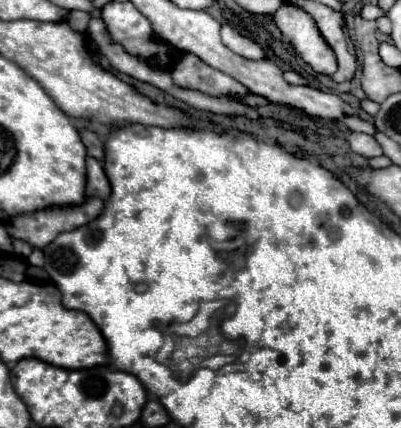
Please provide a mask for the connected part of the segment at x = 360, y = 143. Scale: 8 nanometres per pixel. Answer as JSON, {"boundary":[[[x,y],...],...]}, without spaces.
{"boundary":[[[357,131],[351,133],[349,143],[351,143],[351,149],[355,153],[363,155],[363,157],[379,157],[379,155],[383,155],[379,143],[371,135],[367,135],[367,133],[357,133]]]}

